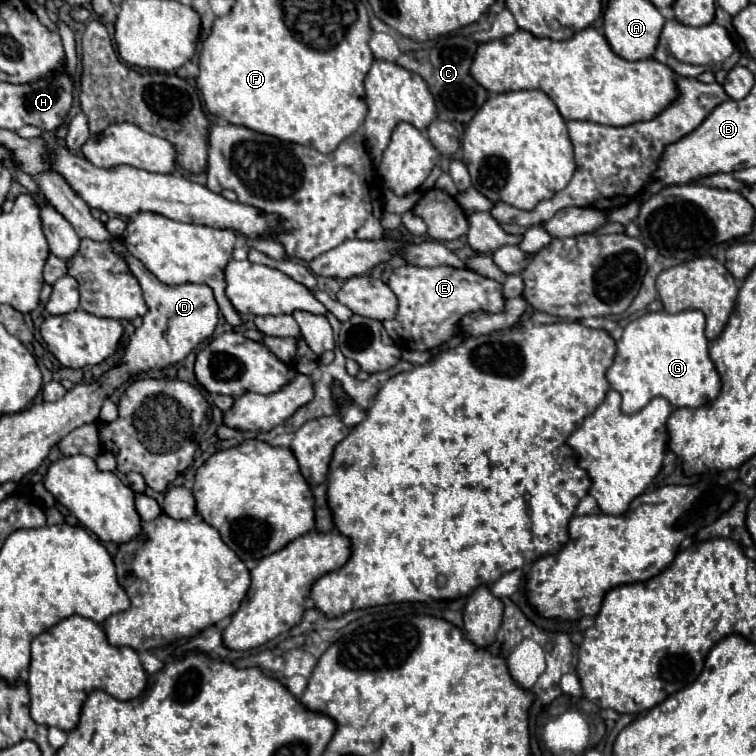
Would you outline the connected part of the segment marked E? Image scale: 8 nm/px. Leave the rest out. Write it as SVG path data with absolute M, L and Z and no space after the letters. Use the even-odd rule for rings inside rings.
M414 264L400 266L392 272L388 286L400 300L394 320L386 320L384 328L402 350L432 350L446 344L460 332L460 320L470 312L502 312L502 284L480 276L470 268L420 268Z

